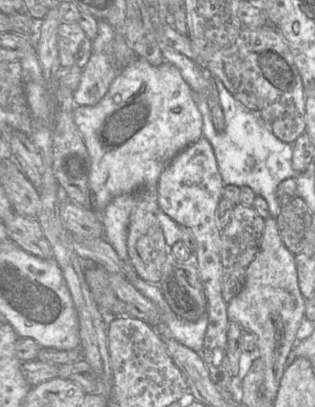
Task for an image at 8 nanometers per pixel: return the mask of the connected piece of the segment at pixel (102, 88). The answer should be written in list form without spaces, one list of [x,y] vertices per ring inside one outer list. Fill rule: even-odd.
[[[98,20],[98,33],[92,41],[92,53],[82,68],[78,88],[73,92],[75,105],[96,105],[107,93],[111,83],[120,70],[112,66],[112,47],[116,35],[115,29],[106,21]],[[90,88],[97,88],[95,97],[89,94]]]

